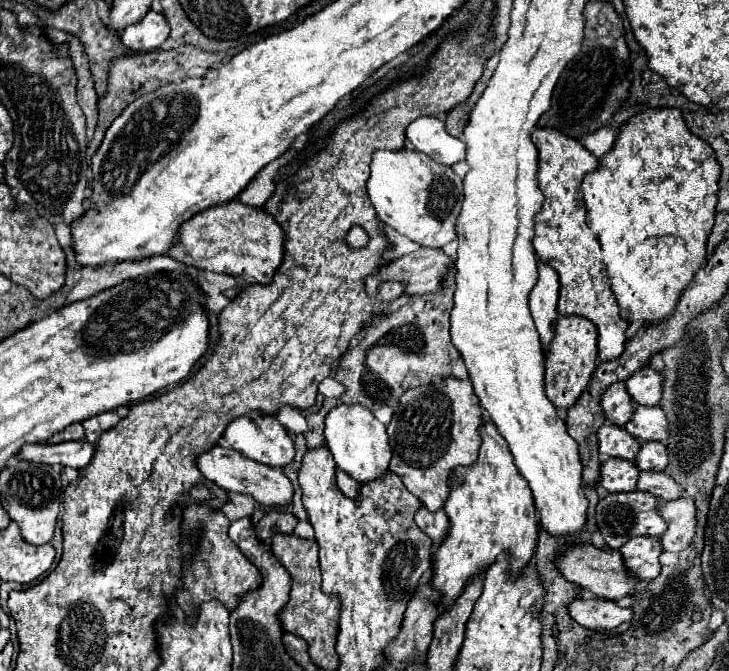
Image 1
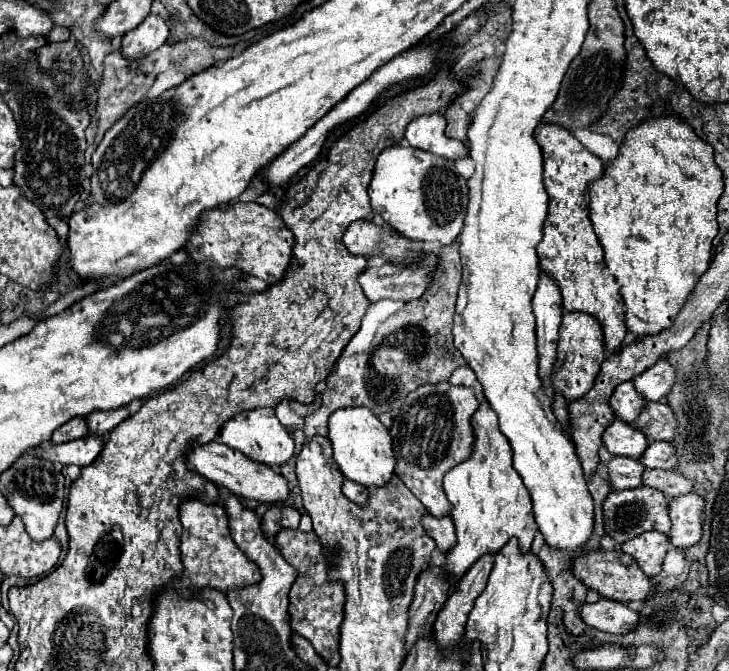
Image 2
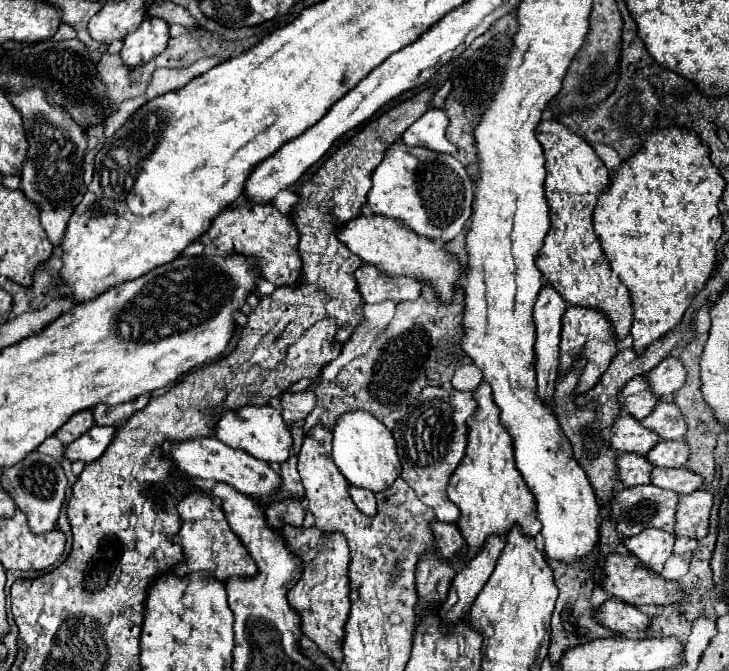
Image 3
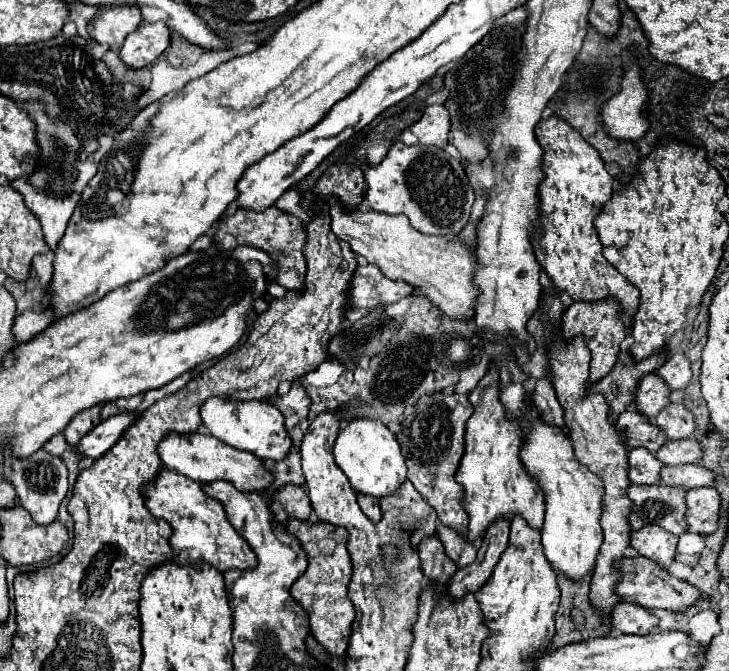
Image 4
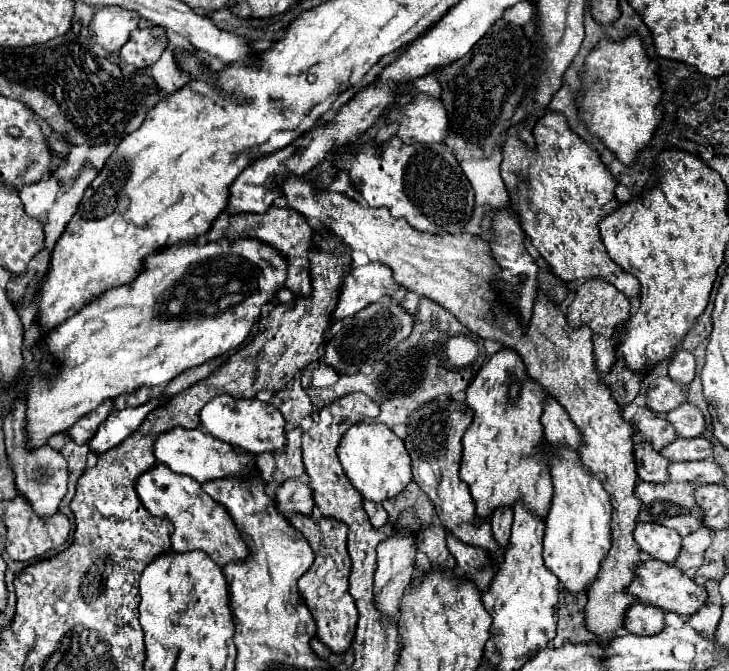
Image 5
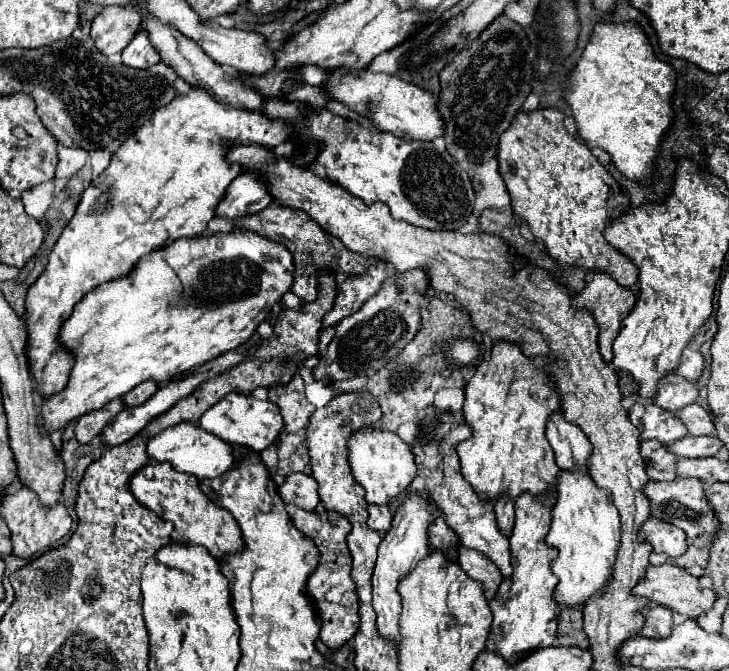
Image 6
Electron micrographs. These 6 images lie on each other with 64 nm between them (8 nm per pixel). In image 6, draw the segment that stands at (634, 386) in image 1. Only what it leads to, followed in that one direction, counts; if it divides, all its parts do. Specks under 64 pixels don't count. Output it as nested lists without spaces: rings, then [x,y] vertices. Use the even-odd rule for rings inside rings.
[[[686,348],[684,350],[684,356],[682,356],[682,364],[680,364],[680,368],[676,372],[680,376],[684,376],[686,380],[692,380],[694,382],[694,380],[698,380],[702,376],[704,368],[706,368],[706,362],[704,362],[702,352],[692,350],[692,348]]]

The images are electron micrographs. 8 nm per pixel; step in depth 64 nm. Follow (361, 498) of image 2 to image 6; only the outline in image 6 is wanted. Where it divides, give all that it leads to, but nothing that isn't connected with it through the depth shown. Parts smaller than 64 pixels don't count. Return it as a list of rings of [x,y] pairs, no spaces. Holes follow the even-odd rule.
[[[360,430],[352,434],[350,438],[350,464],[352,464],[352,474],[356,482],[366,490],[366,502],[376,504],[370,506],[368,512],[368,528],[376,532],[388,532],[390,522],[392,522],[392,512],[388,510],[386,504],[390,504],[394,498],[398,498],[412,478],[416,476],[416,462],[410,446],[394,432],[384,432],[384,430]]]

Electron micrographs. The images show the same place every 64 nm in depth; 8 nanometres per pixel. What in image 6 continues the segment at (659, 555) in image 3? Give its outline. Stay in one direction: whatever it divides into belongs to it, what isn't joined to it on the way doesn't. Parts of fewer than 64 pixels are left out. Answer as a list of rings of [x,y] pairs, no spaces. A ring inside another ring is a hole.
[[[650,518],[642,528],[640,528],[640,538],[646,538],[654,552],[664,552],[672,558],[684,554],[688,550],[688,542],[686,542],[686,532],[682,532],[680,528],[658,520],[658,518]]]

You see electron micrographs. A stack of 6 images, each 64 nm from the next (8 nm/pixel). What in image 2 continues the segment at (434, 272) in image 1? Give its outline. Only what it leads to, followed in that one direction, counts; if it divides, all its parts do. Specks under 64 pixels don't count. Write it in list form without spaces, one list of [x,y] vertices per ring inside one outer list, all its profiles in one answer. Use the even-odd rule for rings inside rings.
[[[426,254],[424,260],[420,260],[414,266],[390,266],[390,264],[382,264],[382,266],[372,266],[366,268],[364,272],[360,272],[358,282],[366,294],[366,298],[370,302],[378,302],[382,298],[390,298],[390,300],[402,300],[402,302],[410,302],[416,300],[424,294],[426,286],[428,286],[428,272],[432,266],[438,264],[438,256],[436,254]]]

